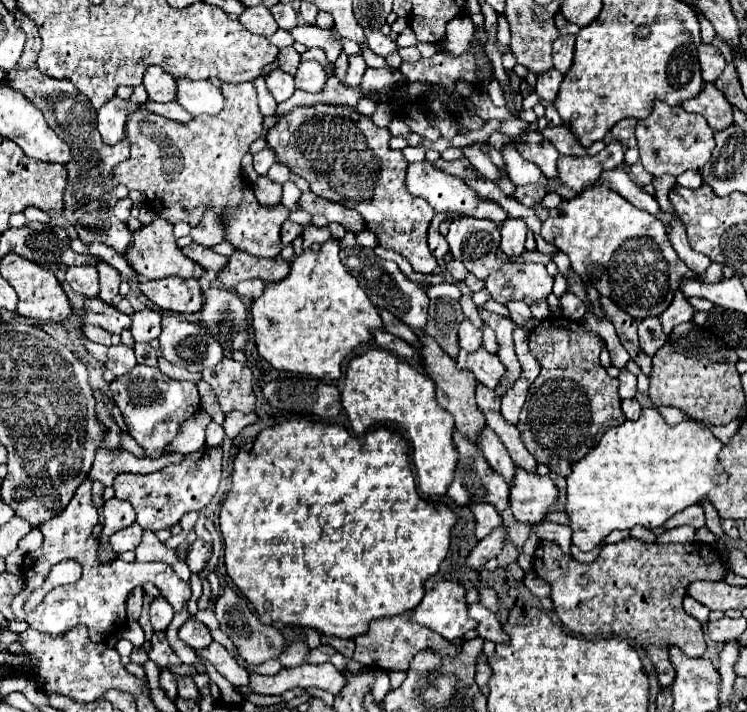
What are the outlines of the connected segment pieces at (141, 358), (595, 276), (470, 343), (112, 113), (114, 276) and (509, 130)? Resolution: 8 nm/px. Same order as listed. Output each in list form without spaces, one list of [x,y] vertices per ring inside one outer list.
[[[135,344],[135,356],[137,356],[137,364],[157,366],[157,352],[149,344]]]
[[[607,184],[587,188],[581,196],[573,200],[563,200],[563,204],[557,210],[553,210],[551,216],[543,222],[541,236],[569,256],[573,272],[577,272],[583,282],[589,284],[589,274],[591,274],[591,282],[599,290],[599,294],[611,298],[619,308],[635,316],[635,320],[647,316],[659,316],[671,304],[673,294],[679,290],[685,278],[695,278],[701,282],[719,282],[721,278],[719,264],[710,264],[701,276],[691,268],[687,268],[685,262],[675,254],[673,246],[669,244],[665,226],[653,214],[635,208],[623,196],[609,190]]]
[[[463,320],[459,326],[459,344],[467,352],[475,352],[481,348],[483,342],[483,332],[477,330],[469,320]]]
[[[111,98],[97,112],[97,130],[105,144],[117,144],[125,136],[125,120],[131,104],[121,98]]]
[[[101,262],[97,266],[97,272],[99,272],[99,282],[101,282],[101,292],[99,292],[99,298],[105,302],[105,304],[111,304],[113,298],[119,294],[119,284],[121,284],[121,276],[115,268],[111,268],[109,264]]]
[[[511,118],[511,120],[501,122],[499,132],[501,132],[501,134],[507,134],[507,136],[511,136],[511,138],[515,138],[515,136],[519,136],[525,128],[527,128],[527,122],[523,122],[521,118]]]

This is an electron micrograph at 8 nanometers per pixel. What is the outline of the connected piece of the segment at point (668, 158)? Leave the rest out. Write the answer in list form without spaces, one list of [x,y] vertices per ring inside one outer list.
[[[655,102],[651,116],[639,120],[635,126],[635,136],[639,144],[639,158],[645,170],[653,176],[679,176],[687,170],[701,172],[701,168],[709,162],[711,152],[715,148],[715,130],[709,128],[703,116],[695,116],[685,112],[681,106],[669,106],[663,102]]]

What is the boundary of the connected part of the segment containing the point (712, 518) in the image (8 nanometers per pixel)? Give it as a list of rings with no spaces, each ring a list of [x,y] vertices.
[[[703,502],[703,508],[705,508],[705,514],[707,514],[707,528],[709,528],[717,538],[721,538],[721,536],[723,536],[723,530],[721,530],[721,518],[719,518],[719,514],[713,510],[711,502]]]

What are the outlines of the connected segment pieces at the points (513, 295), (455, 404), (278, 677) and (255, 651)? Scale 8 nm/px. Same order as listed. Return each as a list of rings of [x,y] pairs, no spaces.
[[[507,264],[499,272],[493,272],[487,280],[491,298],[499,304],[521,300],[533,304],[547,300],[553,290],[553,278],[547,274],[543,264]]]
[[[415,332],[419,338],[421,338],[421,356],[423,356],[423,364],[425,364],[425,374],[435,382],[437,386],[437,402],[441,408],[445,408],[447,412],[453,414],[455,418],[455,428],[467,436],[467,440],[471,442],[477,442],[479,440],[479,432],[483,430],[483,426],[487,424],[485,422],[485,414],[477,408],[477,402],[475,402],[475,386],[477,386],[477,380],[475,376],[471,376],[471,372],[467,370],[459,370],[455,360],[451,360],[441,348],[439,344],[425,336],[423,332]]]
[[[325,662],[321,666],[315,664],[303,664],[297,668],[283,668],[275,676],[261,676],[251,674],[251,682],[245,688],[239,688],[241,694],[257,692],[257,694],[283,694],[291,688],[321,688],[331,694],[337,694],[347,684],[345,676],[341,678],[341,672],[331,664]]]
[[[225,588],[221,598],[217,600],[215,614],[217,614],[217,620],[221,622],[221,630],[235,644],[239,656],[243,660],[247,660],[249,664],[263,664],[263,662],[267,662],[271,658],[277,658],[283,652],[283,648],[287,646],[287,642],[281,636],[281,632],[277,632],[273,626],[261,624],[261,620],[251,612],[249,602],[243,596],[239,596],[237,592],[229,590],[229,588]]]

